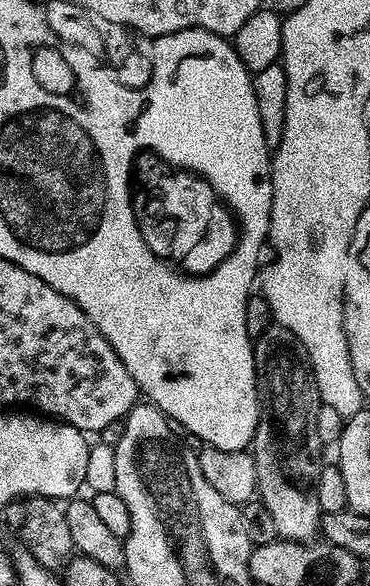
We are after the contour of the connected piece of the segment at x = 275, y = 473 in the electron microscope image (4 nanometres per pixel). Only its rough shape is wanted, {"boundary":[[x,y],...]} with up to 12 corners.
{"boundary":[[254,345],[260,502],[277,534],[319,534],[322,435],[304,345]]}

